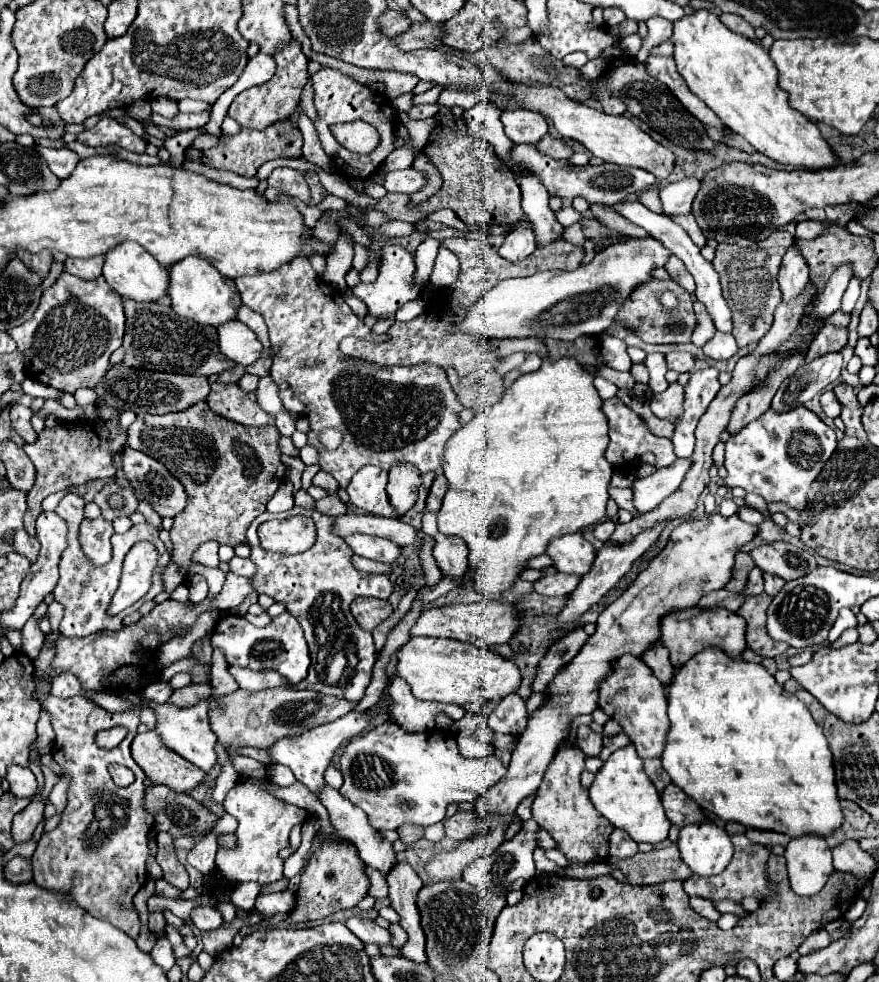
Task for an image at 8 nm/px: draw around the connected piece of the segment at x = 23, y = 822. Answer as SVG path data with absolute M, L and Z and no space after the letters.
M39 790L29 806L25 810L21 810L21 814L15 814L13 818L13 838L15 842L25 842L33 836L37 824L43 820L43 810L45 810L45 800L43 800L43 790Z

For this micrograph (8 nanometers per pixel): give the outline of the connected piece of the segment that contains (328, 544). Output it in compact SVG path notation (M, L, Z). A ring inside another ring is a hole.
M293 506L291 510L281 514L263 512L247 528L247 542L251 544L251 560L257 564L257 572L253 576L255 588L261 594L269 594L277 602L285 604L287 612L293 614L303 626L305 640L311 650L311 666L309 666L307 678L295 686L293 684L285 684L285 686L309 688L323 694L337 694L351 702L359 702L371 680L371 670L377 660L377 652L373 646L373 634L365 632L355 622L349 610L349 604L357 596L387 600L393 590L389 576L355 570L351 564L353 550L349 550L343 538L337 538L337 534L333 534L333 516L327 516L319 510ZM297 514L313 518L317 526L317 542L307 552L295 554L295 556L265 550L257 536L257 528L261 526L261 522L273 520L273 518L289 518Z

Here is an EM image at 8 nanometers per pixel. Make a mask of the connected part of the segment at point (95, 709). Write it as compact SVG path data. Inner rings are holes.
M49 696L45 700L45 708L51 712L51 724L57 734L53 758L73 780L67 792L67 806L63 810L61 824L51 832L43 832L37 844L33 854L33 880L41 888L63 890L69 894L73 890L73 898L79 902L79 906L97 918L117 924L125 934L137 940L141 920L133 906L133 896L141 890L147 878L147 836L153 824L153 816L143 808L145 774L135 764L129 750L137 734L139 716L133 710L111 714L85 696ZM113 726L125 726L129 730L127 738L113 750L97 748L95 734ZM113 762L121 762L133 770L135 782L131 786L119 788L113 782L109 774L109 764Z

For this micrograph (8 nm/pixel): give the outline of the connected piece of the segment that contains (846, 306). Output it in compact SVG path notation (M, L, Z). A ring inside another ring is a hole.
M851 278L847 290L845 290L843 298L841 298L841 310L843 310L845 314L851 314L855 302L857 302L857 298L859 298L859 286L861 286L861 282L859 282L857 278Z

